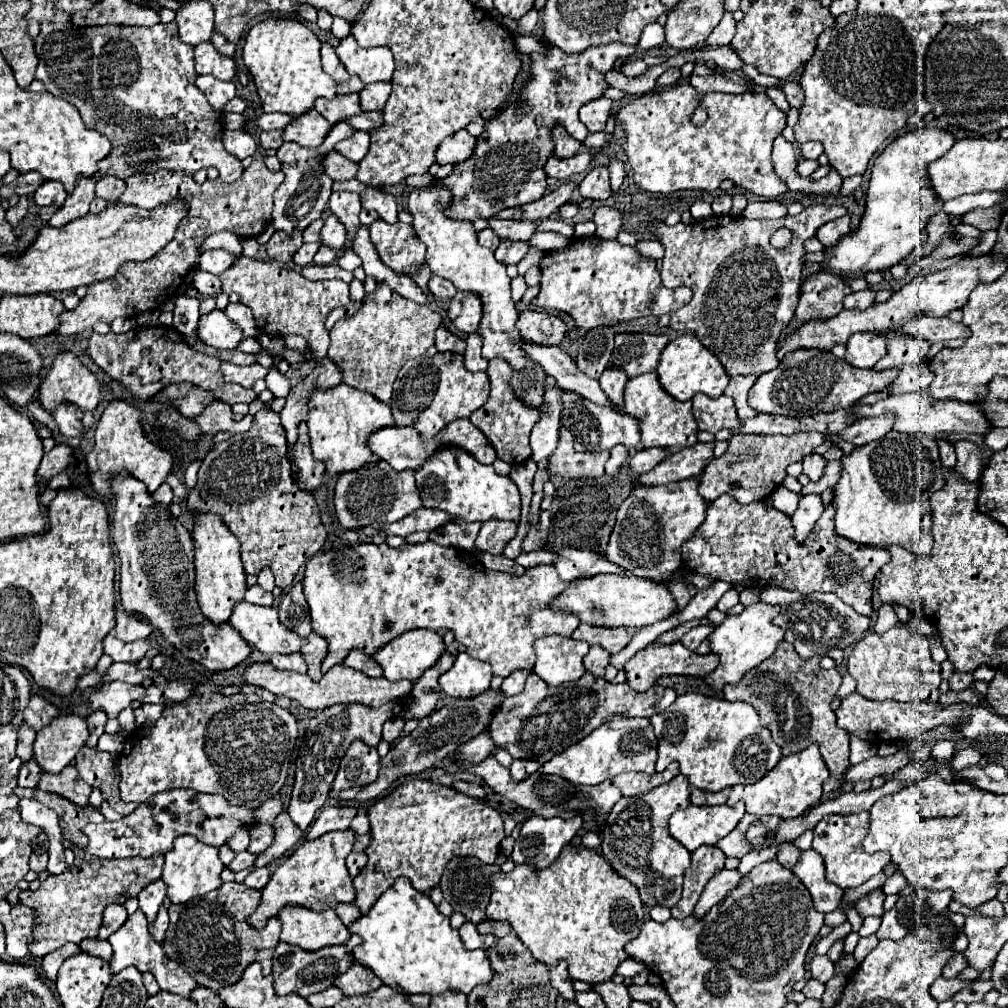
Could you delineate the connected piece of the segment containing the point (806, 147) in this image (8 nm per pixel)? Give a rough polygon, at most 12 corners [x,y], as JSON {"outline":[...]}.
{"outline":[[818,141],[802,143],[800,151],[806,159],[818,159],[824,147]]}

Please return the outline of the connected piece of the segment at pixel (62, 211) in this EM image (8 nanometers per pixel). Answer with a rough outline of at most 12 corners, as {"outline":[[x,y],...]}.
{"outline":[[82,179],[48,221],[64,227],[88,213],[96,179]]}

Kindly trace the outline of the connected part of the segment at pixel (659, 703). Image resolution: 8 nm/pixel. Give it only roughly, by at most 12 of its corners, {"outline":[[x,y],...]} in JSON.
{"outline":[[530,673],[490,735],[546,763],[614,715],[650,719],[676,693],[634,693],[586,673],[552,687]]}

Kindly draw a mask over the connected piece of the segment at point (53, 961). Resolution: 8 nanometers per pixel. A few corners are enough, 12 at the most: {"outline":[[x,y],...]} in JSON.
{"outline":[[68,943],[42,959],[46,979],[56,981],[60,965],[82,953]]}

